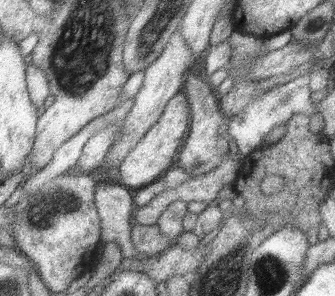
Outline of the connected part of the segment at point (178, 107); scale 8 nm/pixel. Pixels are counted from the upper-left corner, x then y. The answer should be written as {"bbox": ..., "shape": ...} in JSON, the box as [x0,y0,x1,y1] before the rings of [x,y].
{"bbox":[120,90,192,192],"shape":[[[182,90],[168,100],[168,104],[164,106],[158,122],[152,126],[152,130],[146,134],[146,138],[142,142],[138,142],[132,152],[126,156],[126,160],[122,162],[120,166],[120,176],[122,176],[122,184],[126,188],[132,188],[134,192],[136,190],[142,190],[146,186],[152,184],[152,180],[156,176],[162,176],[162,172],[166,172],[172,164],[172,158],[174,154],[178,152],[178,146],[182,144],[182,138],[188,130],[188,124],[192,124],[192,118],[188,118],[188,104],[186,104],[186,96]]]}

